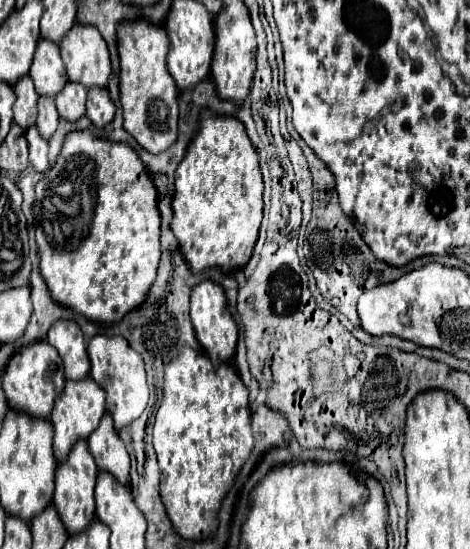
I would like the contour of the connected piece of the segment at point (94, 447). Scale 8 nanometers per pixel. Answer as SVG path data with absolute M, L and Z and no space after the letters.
M109 413L101 417L97 429L87 439L89 451L101 471L109 471L117 481L127 485L129 481L129 455L119 439Z

